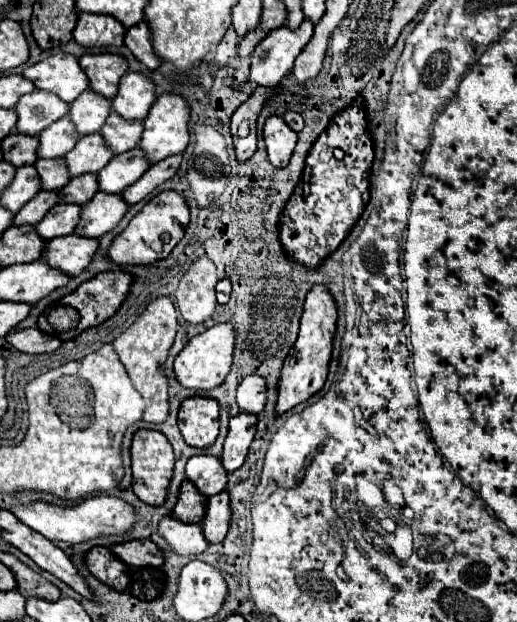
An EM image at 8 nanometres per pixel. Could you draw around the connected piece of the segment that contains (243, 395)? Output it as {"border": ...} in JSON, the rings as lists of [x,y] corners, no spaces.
{"border":[[[246,376],[236,388],[236,402],[240,412],[260,414],[266,404],[266,382],[260,376]]]}

